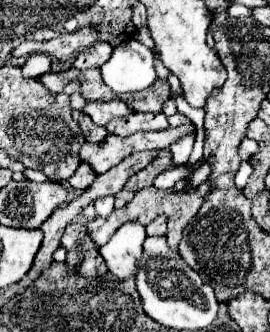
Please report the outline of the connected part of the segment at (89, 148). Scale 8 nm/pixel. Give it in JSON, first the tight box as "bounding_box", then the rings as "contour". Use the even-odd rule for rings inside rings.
{"bounding_box":[80,123,194,173],"contour":[[[192,123],[180,127],[168,127],[164,131],[154,131],[154,133],[136,133],[130,137],[108,135],[98,145],[84,143],[80,147],[80,159],[88,163],[94,169],[94,173],[106,173],[110,167],[118,165],[124,157],[146,149],[168,149],[172,141],[178,141],[190,131],[194,131]]]}

